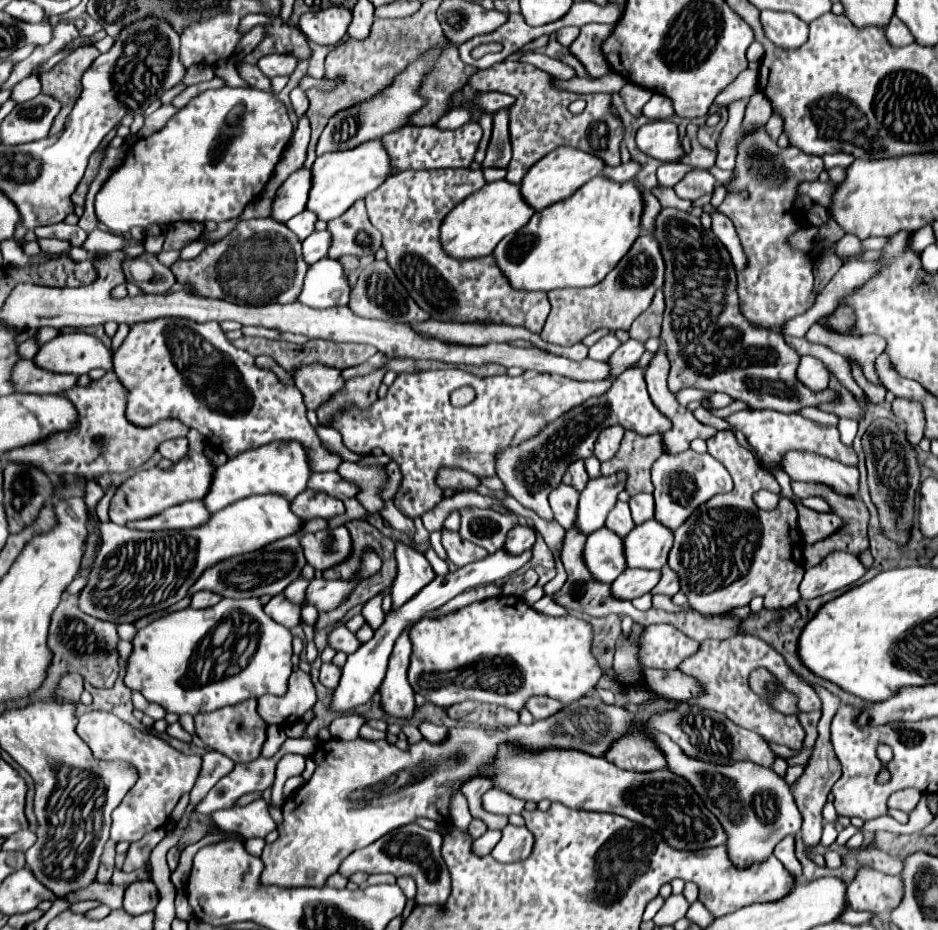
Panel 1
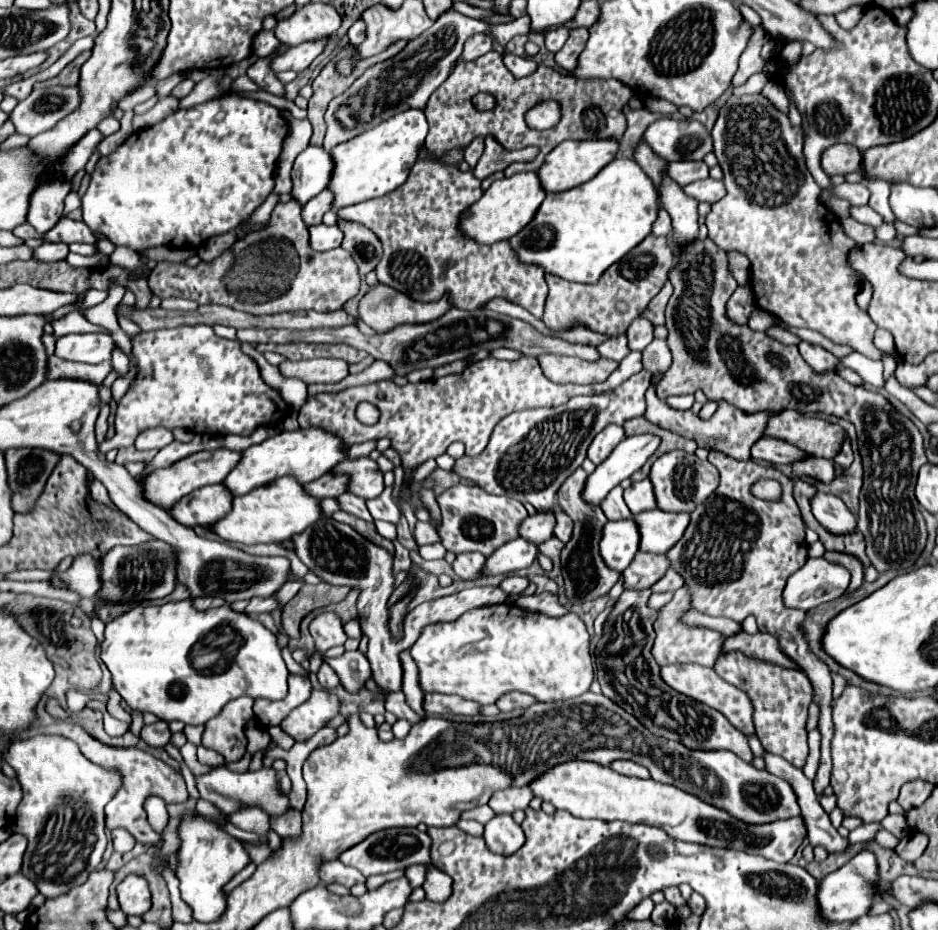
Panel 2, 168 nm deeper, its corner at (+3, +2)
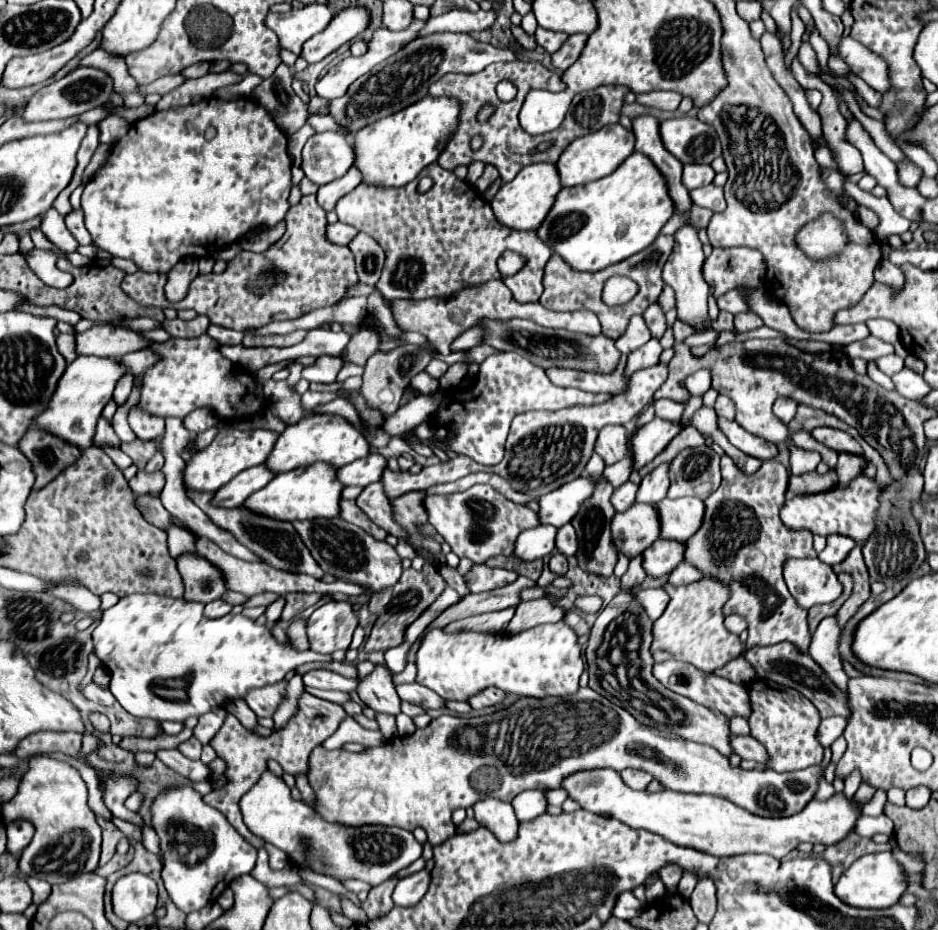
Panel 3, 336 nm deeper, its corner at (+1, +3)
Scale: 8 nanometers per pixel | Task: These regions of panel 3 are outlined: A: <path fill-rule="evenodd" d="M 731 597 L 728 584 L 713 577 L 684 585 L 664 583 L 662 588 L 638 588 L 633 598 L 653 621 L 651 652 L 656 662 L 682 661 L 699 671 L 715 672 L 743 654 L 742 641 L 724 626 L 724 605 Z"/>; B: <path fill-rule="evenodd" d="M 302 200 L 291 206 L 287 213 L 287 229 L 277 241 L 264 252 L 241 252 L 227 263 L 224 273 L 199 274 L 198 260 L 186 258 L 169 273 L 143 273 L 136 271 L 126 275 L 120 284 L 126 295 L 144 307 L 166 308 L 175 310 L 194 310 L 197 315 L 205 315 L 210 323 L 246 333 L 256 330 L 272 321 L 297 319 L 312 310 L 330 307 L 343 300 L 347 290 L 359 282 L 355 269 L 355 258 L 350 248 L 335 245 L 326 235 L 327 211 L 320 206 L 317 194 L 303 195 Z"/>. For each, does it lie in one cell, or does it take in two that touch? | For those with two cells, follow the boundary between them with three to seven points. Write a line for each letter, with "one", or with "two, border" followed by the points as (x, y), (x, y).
A: two, border (660, 588), (667, 594), (669, 599), (665, 609), (654, 622)
B: two, border (198, 273), (189, 284), (185, 295), (177, 301), (164, 297), (163, 286), (167, 274)

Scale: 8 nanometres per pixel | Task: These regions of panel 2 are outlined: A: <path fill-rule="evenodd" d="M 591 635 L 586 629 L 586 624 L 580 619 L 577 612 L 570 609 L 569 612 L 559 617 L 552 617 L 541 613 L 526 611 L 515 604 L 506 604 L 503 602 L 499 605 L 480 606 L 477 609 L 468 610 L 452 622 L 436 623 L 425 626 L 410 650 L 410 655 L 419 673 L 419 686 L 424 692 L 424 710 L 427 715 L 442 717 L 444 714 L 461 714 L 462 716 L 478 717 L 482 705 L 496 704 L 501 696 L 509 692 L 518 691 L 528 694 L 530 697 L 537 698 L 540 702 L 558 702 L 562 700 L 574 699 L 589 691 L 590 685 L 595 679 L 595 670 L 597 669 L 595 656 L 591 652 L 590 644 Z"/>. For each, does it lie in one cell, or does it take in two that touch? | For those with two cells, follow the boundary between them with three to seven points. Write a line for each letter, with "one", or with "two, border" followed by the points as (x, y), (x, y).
A: two, border (424, 693), (455, 694), (465, 699), (477, 701), (481, 705)

